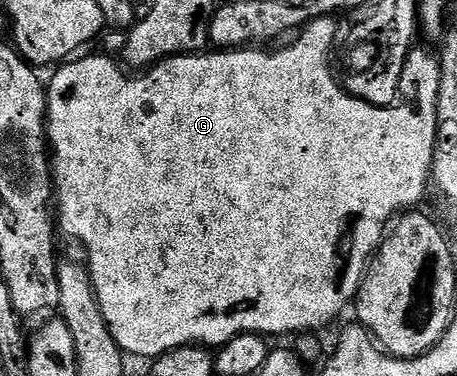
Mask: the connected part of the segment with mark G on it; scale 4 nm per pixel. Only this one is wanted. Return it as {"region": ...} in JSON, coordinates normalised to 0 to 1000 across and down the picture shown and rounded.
{"region":[[[731,45],[685,48],[672,66],[652,82],[654,101],[639,98],[630,122],[619,122],[613,133],[602,128],[516,128],[510,133],[481,133],[477,138],[438,138],[433,144],[385,144],[381,154],[361,154],[352,165],[341,165],[337,176],[315,184],[311,191],[280,191],[258,162],[243,154],[223,154],[208,144],[201,154],[166,152],[144,170],[131,173],[118,189],[112,221],[101,221],[103,242],[103,332],[98,338],[98,367],[107,380],[107,452],[116,465],[116,503],[120,508],[120,537],[125,540],[125,601],[147,633],[158,633],[164,644],[175,644],[190,662],[186,705],[190,721],[199,726],[199,753],[208,769],[208,795],[221,819],[221,840],[230,840],[230,862],[256,904],[260,928],[271,944],[295,952],[322,952],[337,957],[365,941],[372,931],[385,931],[398,920],[425,920],[429,915],[446,926],[477,926],[490,920],[510,894],[521,888],[571,888],[595,894],[593,888],[648,888],[661,894],[674,883],[698,883],[705,867],[722,862],[731,846],[742,846],[751,835],[751,822],[766,816],[775,806],[777,790],[786,782],[786,758],[803,729],[803,707],[812,699],[812,686],[838,644],[838,625],[851,609],[851,593],[867,574],[899,564],[908,548],[934,516],[934,484],[945,481],[947,465],[943,441],[952,431],[952,354],[956,351],[956,255],[961,253],[961,226],[965,223],[965,181],[961,157],[950,141],[934,133],[902,130],[899,146],[891,152],[891,168],[882,184],[882,199],[873,207],[869,247],[882,258],[882,274],[864,282],[858,293],[845,293],[838,282],[821,282],[818,269],[799,261],[777,261],[770,250],[751,237],[744,210],[733,210],[733,197],[724,189],[724,120],[733,112],[733,56]]]}

